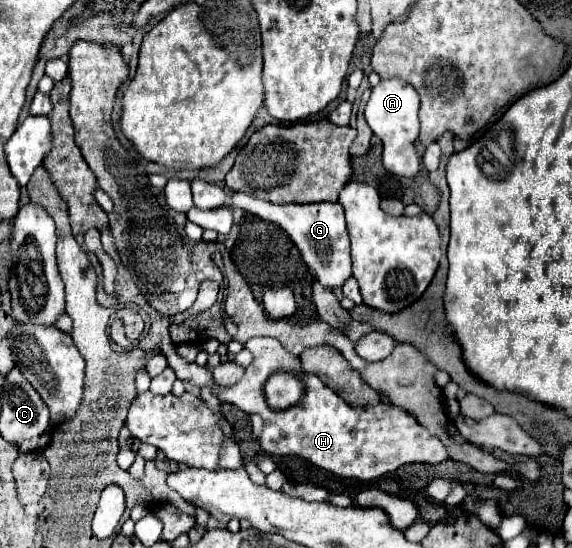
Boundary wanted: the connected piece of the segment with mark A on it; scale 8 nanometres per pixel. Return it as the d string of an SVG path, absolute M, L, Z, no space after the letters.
M387 79L371 89L371 97L365 107L365 119L371 131L383 143L383 163L385 163L385 169L393 175L415 177L421 167L421 163L417 163L417 153L415 153L415 141L419 137L417 111L419 111L419 95L409 83L401 79Z

